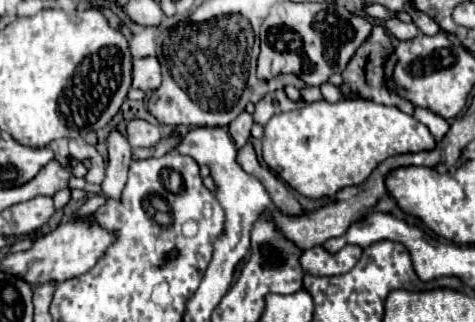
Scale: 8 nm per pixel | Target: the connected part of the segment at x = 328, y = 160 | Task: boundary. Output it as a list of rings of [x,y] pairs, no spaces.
[[[343,100],[343,102],[313,102],[299,110],[289,110],[275,114],[265,124],[263,134],[263,160],[265,164],[283,178],[291,188],[307,198],[323,198],[333,196],[337,190],[353,184],[361,184],[365,176],[385,158],[405,152],[419,152],[419,150],[433,150],[435,138],[431,136],[429,128],[421,124],[417,118],[401,112],[395,106],[375,104],[371,100]]]

